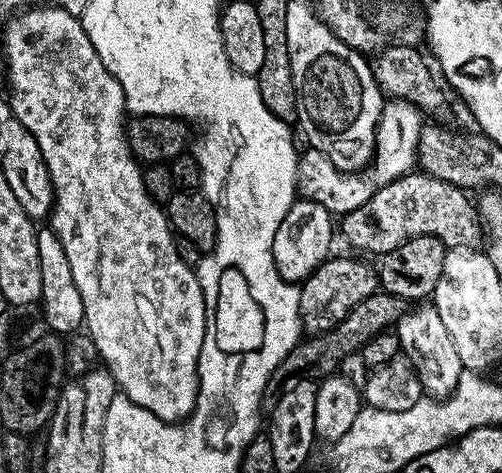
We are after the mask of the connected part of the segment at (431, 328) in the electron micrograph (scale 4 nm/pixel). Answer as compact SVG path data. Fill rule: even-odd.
M418 305L415 309L407 310L396 325L398 340L402 346L401 354L409 359L416 369L416 377L420 377L420 385L427 396L435 399L445 399L458 384L462 376L463 365L456 354L456 341L452 341L444 321L440 321L440 313L433 305Z

